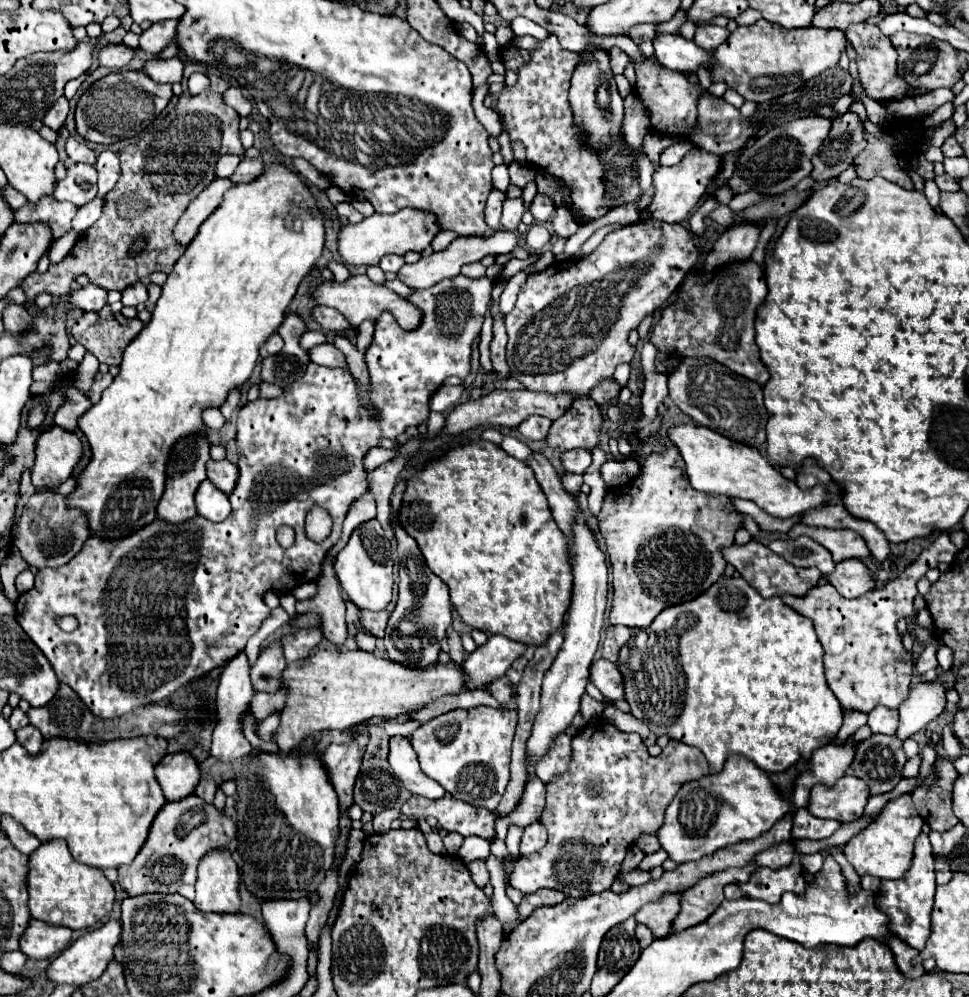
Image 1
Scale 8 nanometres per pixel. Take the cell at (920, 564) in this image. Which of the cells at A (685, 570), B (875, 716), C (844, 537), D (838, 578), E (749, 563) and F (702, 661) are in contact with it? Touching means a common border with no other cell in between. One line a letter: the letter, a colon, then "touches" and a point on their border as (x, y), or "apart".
A: apart
B: touches (884, 705)
C: apart
D: touches (847, 597)
E: touches (797, 595)
F: touches (820, 645)

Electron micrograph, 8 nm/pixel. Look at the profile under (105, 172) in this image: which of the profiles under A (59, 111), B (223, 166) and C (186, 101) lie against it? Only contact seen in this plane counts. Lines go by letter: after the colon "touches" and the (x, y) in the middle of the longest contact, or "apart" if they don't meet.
A: apart
B: apart
C: touches (118, 176)

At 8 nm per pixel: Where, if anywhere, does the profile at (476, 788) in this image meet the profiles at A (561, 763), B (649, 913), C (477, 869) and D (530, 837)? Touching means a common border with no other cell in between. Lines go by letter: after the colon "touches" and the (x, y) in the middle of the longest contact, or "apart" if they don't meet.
A: apart
B: apart
C: apart
D: apart

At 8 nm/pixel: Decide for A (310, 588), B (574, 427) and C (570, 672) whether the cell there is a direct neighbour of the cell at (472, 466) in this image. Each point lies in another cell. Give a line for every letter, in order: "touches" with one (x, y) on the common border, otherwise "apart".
A: apart
B: apart
C: touches (571, 587)

